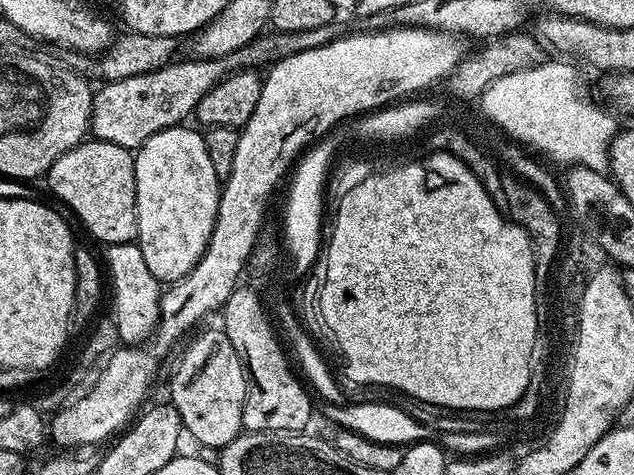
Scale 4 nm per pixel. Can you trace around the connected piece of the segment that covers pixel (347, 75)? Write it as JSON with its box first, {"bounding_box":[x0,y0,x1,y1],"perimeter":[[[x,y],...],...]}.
{"bounding_box":[50,26,466,448],"perimeter":[[[396,26],[382,30],[367,29],[363,33],[345,33],[335,38],[333,42],[327,42],[318,48],[310,48],[306,52],[291,54],[267,67],[268,75],[266,73],[263,75],[260,84],[258,105],[254,107],[250,120],[246,120],[246,124],[239,127],[240,135],[238,149],[234,152],[234,165],[230,168],[230,176],[223,179],[220,187],[218,216],[214,220],[214,232],[210,236],[206,252],[187,276],[171,283],[161,293],[160,322],[156,325],[156,333],[143,344],[121,345],[119,350],[112,353],[103,370],[97,374],[96,381],[91,383],[87,393],[80,396],[85,398],[80,398],[77,402],[69,401],[53,418],[50,418],[50,438],[51,441],[53,438],[60,448],[84,445],[99,447],[100,442],[107,443],[115,439],[141,413],[142,407],[149,401],[148,389],[151,388],[152,381],[160,370],[160,361],[171,352],[172,345],[183,334],[191,335],[197,329],[195,326],[207,314],[212,314],[215,310],[217,313],[224,307],[228,297],[236,291],[245,273],[247,258],[266,219],[264,209],[267,208],[276,185],[284,177],[284,181],[289,177],[290,171],[309,147],[337,129],[343,123],[340,122],[343,118],[355,119],[365,112],[375,111],[397,100],[407,99],[417,93],[415,90],[426,89],[427,86],[434,85],[439,78],[440,81],[447,79],[466,57],[466,49],[464,50],[463,44],[460,43],[463,41],[457,35],[447,34],[441,30]]]}

